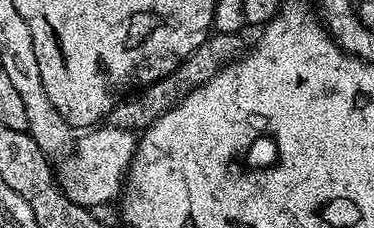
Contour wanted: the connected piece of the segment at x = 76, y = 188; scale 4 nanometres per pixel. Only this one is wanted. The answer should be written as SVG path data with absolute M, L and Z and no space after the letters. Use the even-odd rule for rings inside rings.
M108 124L98 125L82 134L85 135L78 142L76 139L75 149L60 159L61 167L56 167L55 178L62 194L67 195L75 204L98 208L120 195L129 165L133 163L133 153L137 151L138 135L132 130Z

